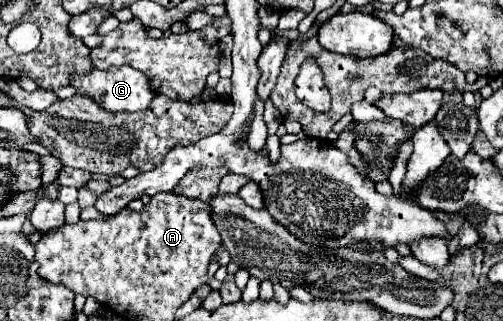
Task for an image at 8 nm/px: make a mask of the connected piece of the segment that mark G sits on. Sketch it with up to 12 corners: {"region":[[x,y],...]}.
{"region":[[133,67],[71,77],[107,111],[143,111],[159,95]]}

